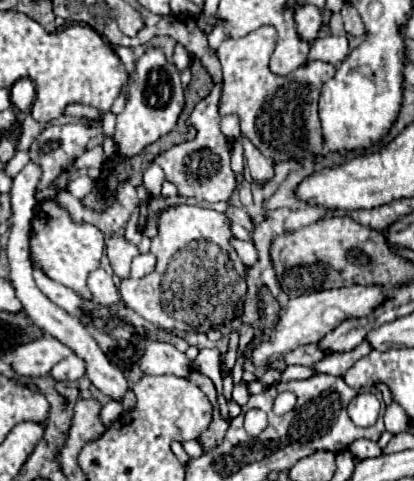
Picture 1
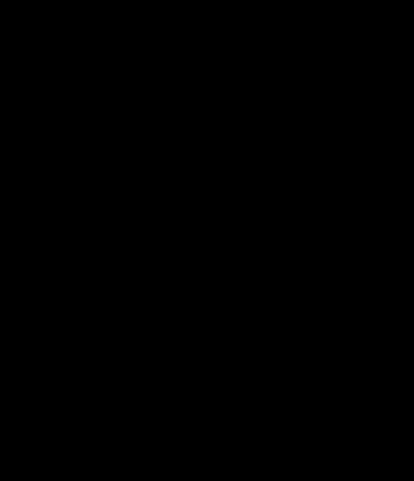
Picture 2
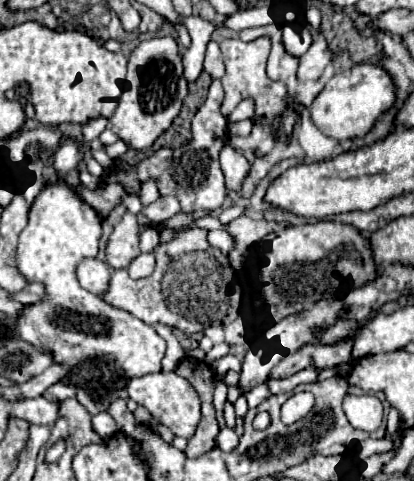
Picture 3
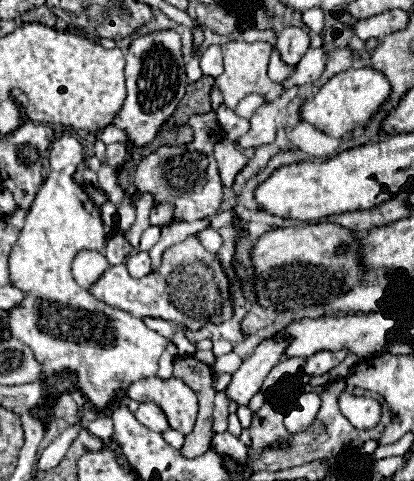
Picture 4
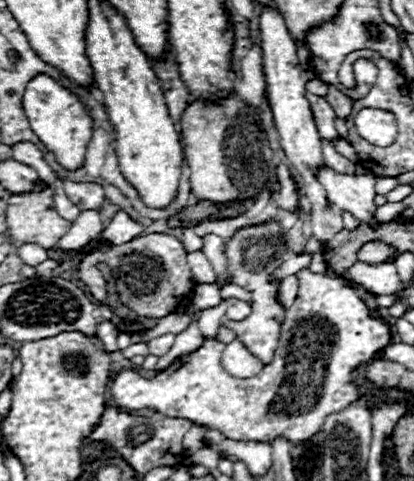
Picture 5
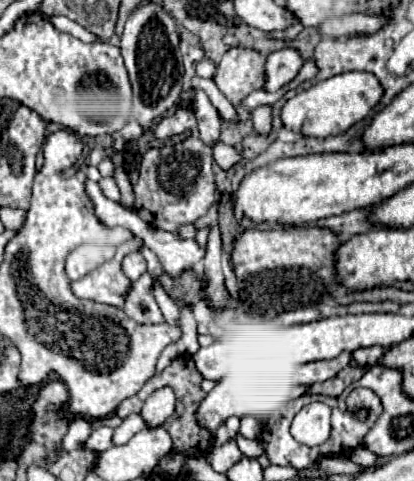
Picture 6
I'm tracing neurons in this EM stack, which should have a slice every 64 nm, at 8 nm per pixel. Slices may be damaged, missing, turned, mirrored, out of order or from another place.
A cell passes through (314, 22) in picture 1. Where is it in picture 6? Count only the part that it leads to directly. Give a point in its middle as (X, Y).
(282, 67)

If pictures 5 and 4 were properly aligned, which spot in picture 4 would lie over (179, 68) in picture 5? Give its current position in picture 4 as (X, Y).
(381, 227)

